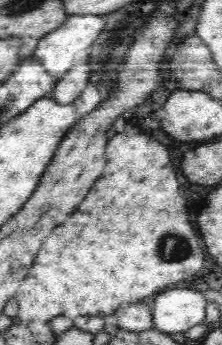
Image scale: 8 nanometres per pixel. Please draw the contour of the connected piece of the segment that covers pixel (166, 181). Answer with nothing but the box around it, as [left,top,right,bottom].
[16,125,204,325]

